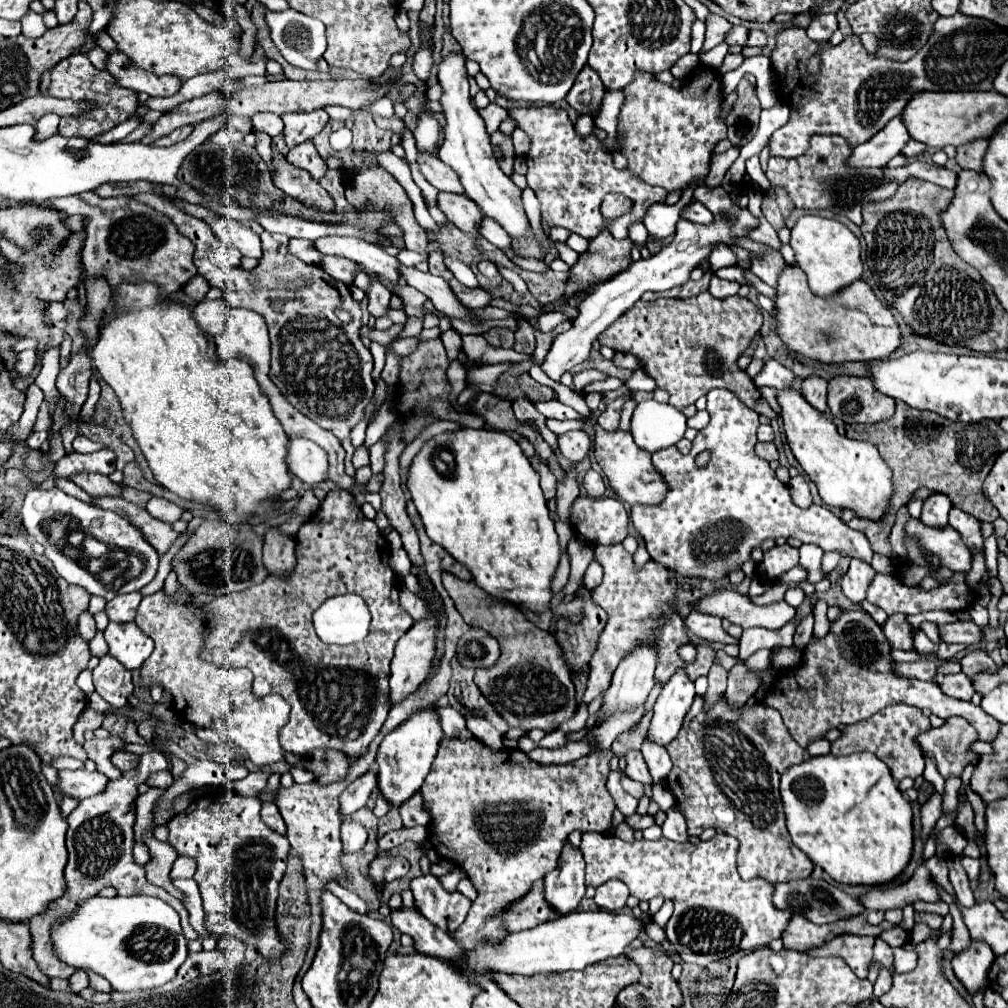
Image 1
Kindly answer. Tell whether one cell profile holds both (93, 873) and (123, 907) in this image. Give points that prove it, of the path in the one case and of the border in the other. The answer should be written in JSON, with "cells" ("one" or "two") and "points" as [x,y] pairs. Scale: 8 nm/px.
{"cells":"two","points":[[118,895],[126,897],[145,895],[160,898],[163,902],[169,904],[171,908],[174,908],[175,912],[179,915],[184,937],[188,941]]}

